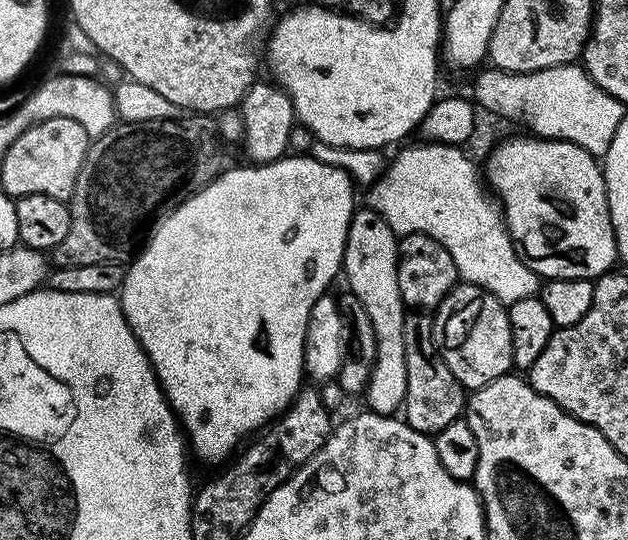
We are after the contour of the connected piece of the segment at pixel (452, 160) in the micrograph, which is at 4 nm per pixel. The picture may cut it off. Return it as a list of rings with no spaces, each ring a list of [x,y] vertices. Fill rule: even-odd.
[[[421,141],[415,147],[403,146],[394,164],[383,170],[382,176],[369,188],[369,210],[380,213],[384,221],[394,234],[427,235],[436,240],[452,257],[452,261],[458,270],[461,282],[471,283],[482,287],[488,293],[492,293],[504,304],[515,303],[518,299],[538,295],[540,291],[540,276],[528,265],[522,263],[522,256],[516,253],[514,242],[506,228],[506,220],[502,217],[501,206],[492,202],[487,188],[484,186],[483,176],[474,168],[474,163],[465,155],[461,146],[450,146],[446,143]]]

